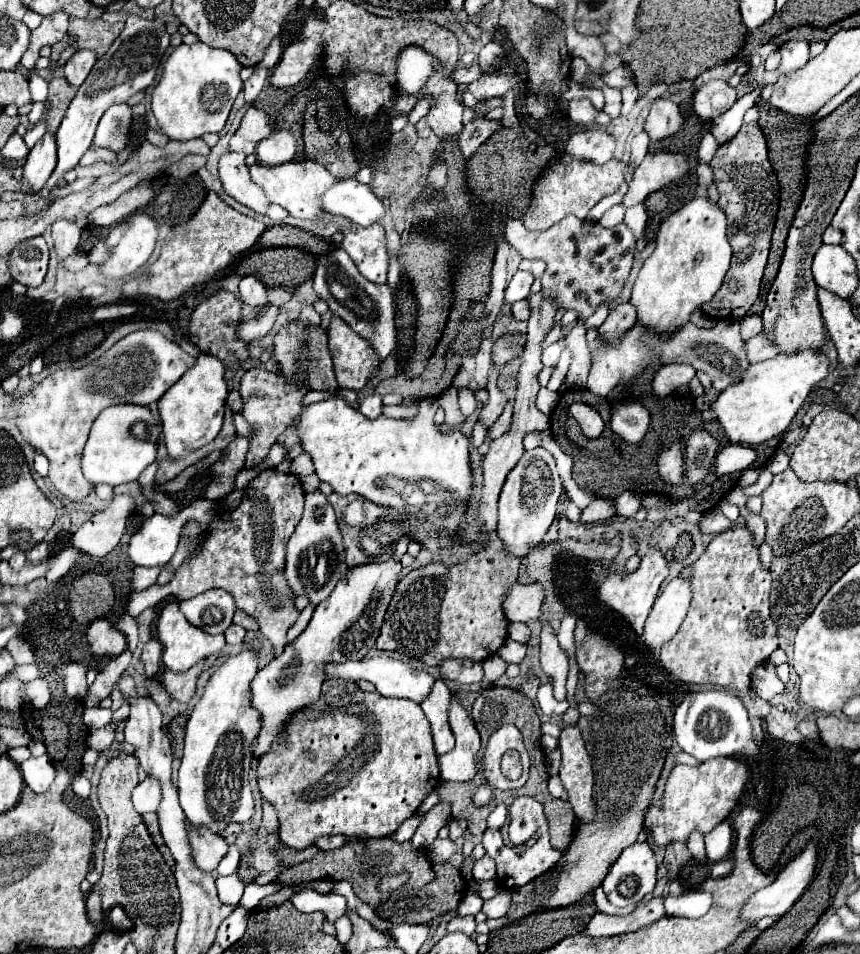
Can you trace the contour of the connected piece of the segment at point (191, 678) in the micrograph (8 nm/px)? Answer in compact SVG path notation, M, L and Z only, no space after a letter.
M198 666L186 670L184 674L170 674L170 692L172 692L172 696L180 702L188 702L192 692L194 692L196 678L198 678Z

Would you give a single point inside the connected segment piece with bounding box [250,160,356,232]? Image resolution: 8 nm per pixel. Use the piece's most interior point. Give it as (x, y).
(298, 187)

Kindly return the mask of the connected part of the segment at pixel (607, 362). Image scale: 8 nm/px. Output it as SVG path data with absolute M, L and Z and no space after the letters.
M728 320L728 322L718 322L714 328L698 328L692 322L684 324L680 332L648 332L640 322L636 322L628 332L620 336L620 342L604 342L602 338L596 338L588 342L592 364L590 364L590 374L588 374L588 390L598 394L598 396L608 396L610 390L620 382L620 380L632 380L640 376L654 360L658 360L660 366L668 364L690 364L696 370L704 370L714 378L714 388L720 392L732 382L738 382L746 368L748 360L744 356L744 342L738 332L738 320Z

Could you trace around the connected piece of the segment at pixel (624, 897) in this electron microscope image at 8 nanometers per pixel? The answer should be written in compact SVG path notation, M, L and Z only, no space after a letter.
M634 842L624 848L610 866L602 888L610 904L618 908L636 906L656 886L656 856L648 842Z

